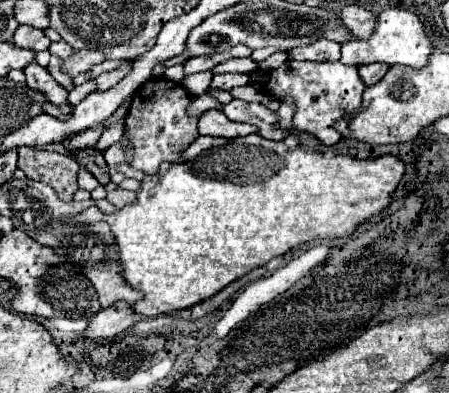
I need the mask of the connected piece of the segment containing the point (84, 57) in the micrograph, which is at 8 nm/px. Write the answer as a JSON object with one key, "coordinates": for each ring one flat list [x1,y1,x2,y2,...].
{"coordinates":[[78,49,74,51,68,59,62,59,62,73,76,77,82,71,92,69,96,63,102,63,104,55,98,51,88,51,88,49]]}

